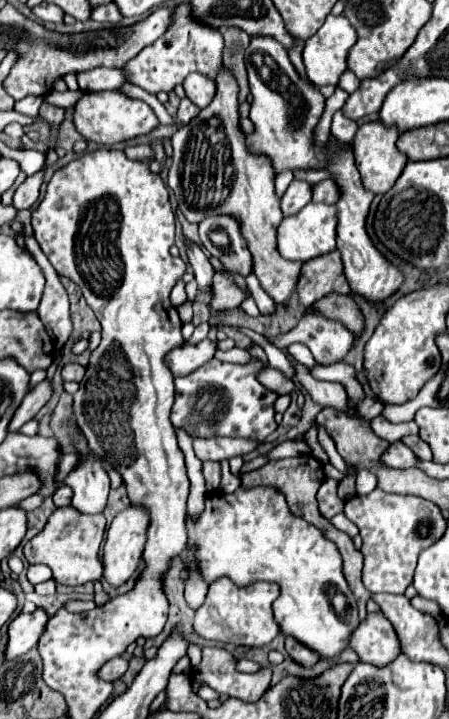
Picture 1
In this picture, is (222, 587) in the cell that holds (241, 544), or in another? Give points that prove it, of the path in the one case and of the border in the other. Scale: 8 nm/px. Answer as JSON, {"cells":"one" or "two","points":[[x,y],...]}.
{"cells":"two","points":[[208,585],[217,580],[217,578],[221,578],[221,576],[232,578],[239,586],[249,585],[257,580],[268,582]]}

